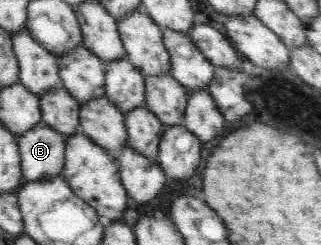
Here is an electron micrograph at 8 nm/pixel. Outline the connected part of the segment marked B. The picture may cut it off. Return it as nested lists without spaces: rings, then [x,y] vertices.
[[[41,121],[17,136],[23,182],[37,182],[60,173],[64,164],[64,140],[63,135]]]

